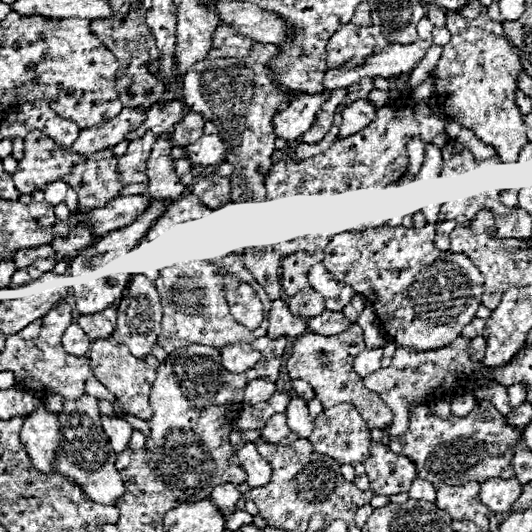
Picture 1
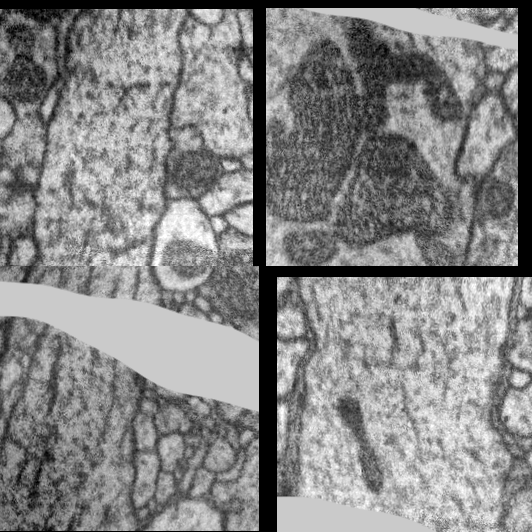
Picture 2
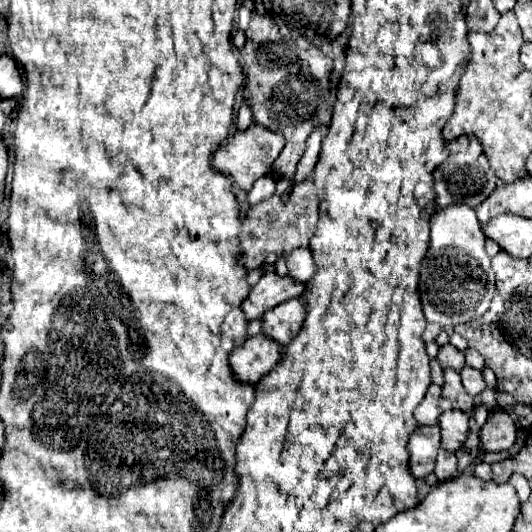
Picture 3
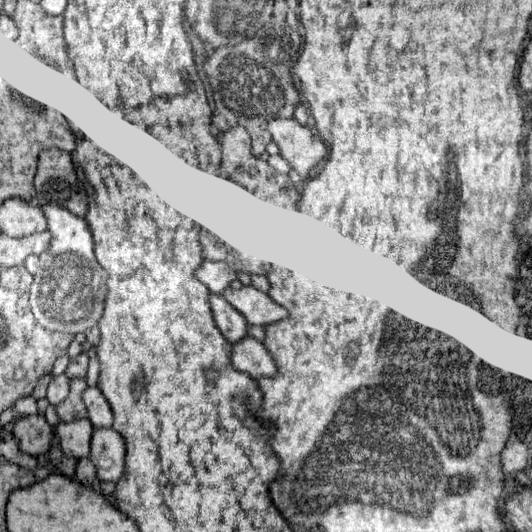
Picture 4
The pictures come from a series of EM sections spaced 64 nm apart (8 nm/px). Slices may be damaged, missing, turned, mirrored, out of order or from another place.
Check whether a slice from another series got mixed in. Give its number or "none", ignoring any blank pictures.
1

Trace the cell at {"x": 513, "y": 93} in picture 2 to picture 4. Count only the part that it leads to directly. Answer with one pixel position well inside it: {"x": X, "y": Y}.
{"x": 229, "y": 322}

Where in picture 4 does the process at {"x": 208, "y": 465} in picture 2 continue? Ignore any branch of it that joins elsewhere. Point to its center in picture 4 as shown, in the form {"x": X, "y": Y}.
{"x": 33, "y": 436}

